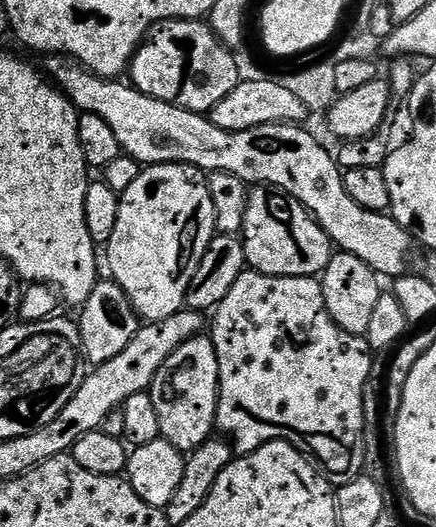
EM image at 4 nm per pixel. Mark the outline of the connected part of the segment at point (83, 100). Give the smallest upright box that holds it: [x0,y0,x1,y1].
[44,55,416,281]

